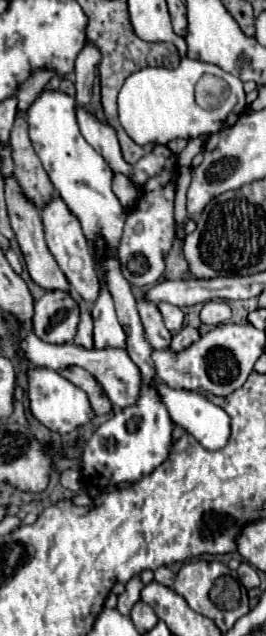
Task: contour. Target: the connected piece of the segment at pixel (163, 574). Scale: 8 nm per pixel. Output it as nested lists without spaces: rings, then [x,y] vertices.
[[[159,567],[155,571],[155,581],[161,583],[161,585],[165,585],[165,587],[173,587],[173,579],[175,579],[175,573],[169,571],[167,567]]]

